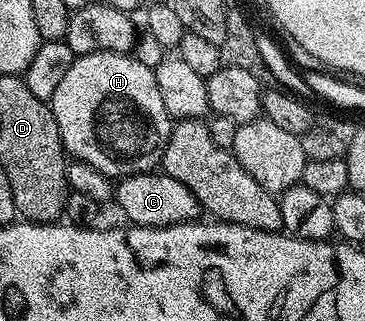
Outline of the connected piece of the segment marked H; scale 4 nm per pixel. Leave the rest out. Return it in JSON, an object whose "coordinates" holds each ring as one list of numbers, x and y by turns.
{"coordinates":[[96,52,76,57,71,70,67,70,67,75,59,81,59,86,55,89,51,101,51,107,55,114,55,122,59,122,59,134,66,153,74,160,87,162,87,166,95,166,95,170,99,170,99,174,107,174,110,178,124,178,154,171,160,165,169,136,173,132,174,121,167,114,167,106,163,106,163,94,157,89,154,69,148,68,143,62,137,60,135,55,128,52]]}

